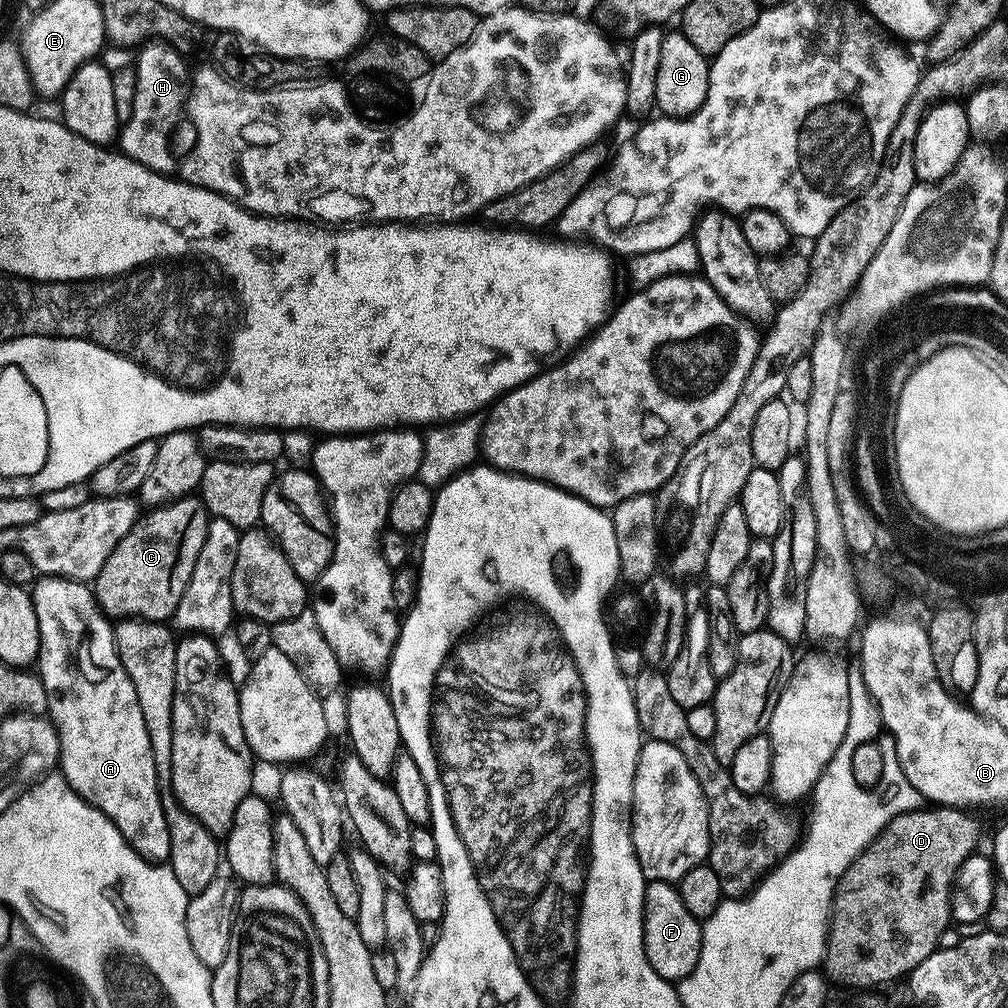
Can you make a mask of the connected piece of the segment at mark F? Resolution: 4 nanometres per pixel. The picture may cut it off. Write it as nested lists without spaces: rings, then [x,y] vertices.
[[[661,880],[647,881],[644,889],[644,949],[650,966],[654,966],[663,980],[679,982],[685,980],[698,966],[698,954],[702,950],[701,921],[686,910],[679,887]]]

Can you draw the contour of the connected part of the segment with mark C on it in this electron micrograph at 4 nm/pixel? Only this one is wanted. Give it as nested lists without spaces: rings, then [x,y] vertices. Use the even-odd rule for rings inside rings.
[[[196,494],[145,511],[96,575],[96,603],[105,616],[171,621],[178,602],[182,602],[182,594],[186,594],[186,586],[190,586],[194,562],[198,562],[198,554],[202,554],[209,519],[208,507]]]

